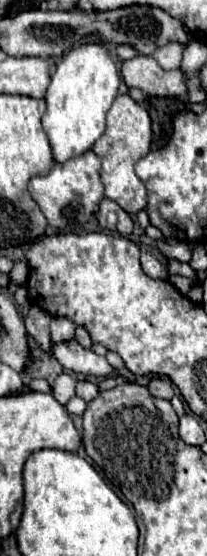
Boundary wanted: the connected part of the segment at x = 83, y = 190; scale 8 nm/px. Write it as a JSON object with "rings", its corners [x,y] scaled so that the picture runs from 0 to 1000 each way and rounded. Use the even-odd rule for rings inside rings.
{"rings":[[[425,272],[386,282],[348,282],[309,293],[261,293],[222,315],[174,315],[145,322],[145,347],[184,365],[193,379],[232,394],[232,405],[261,412],[319,412],[357,401],[406,405],[473,376],[483,358],[502,354],[502,333],[483,326],[493,282],[454,272]]]}

